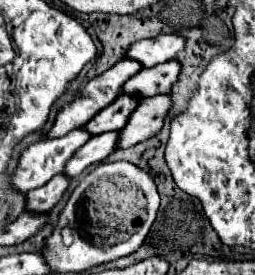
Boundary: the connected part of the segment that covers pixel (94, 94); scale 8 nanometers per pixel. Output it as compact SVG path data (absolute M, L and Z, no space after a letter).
M120 60L102 76L90 80L74 98L74 102L60 108L52 128L46 132L46 138L58 138L74 128L82 128L92 116L96 116L102 108L118 98L124 82L140 72L140 68L142 66L138 66L134 60Z

